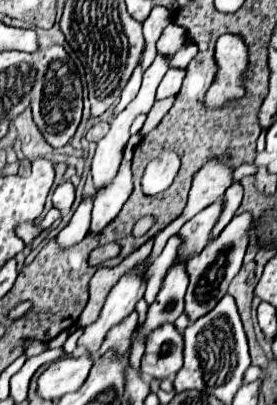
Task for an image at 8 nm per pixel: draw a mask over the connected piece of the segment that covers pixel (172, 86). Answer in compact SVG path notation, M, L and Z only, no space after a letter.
M171 68L167 70L165 78L161 80L159 88L157 88L157 100L163 100L163 98L169 98L169 96L175 96L181 88L181 80L183 80L185 72L183 70L177 70L177 68Z

